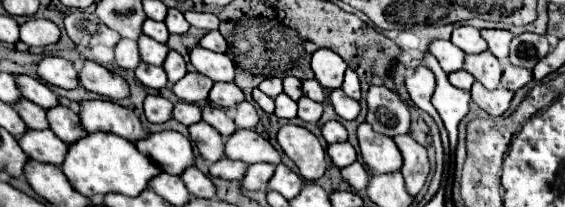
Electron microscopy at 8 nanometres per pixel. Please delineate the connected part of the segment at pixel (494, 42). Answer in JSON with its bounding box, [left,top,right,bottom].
[481,30,513,62]

